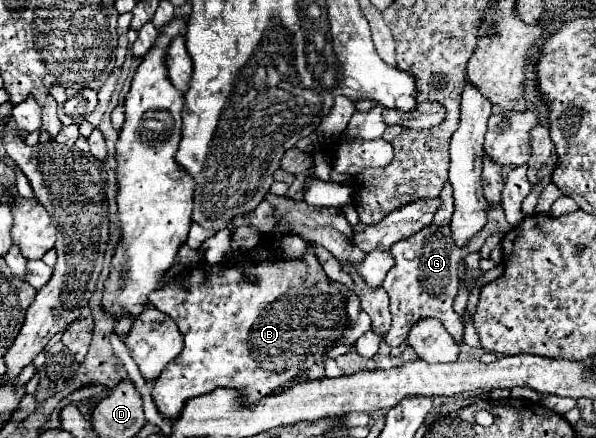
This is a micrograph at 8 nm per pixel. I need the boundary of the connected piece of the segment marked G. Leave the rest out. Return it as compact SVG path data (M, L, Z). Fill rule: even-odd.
M428 226L420 232L412 234L410 238L394 244L390 248L394 254L394 270L386 276L382 284L390 296L390 312L392 312L392 326L384 338L388 346L400 346L408 340L408 332L414 322L422 318L438 318L444 328L454 336L458 344L464 342L464 324L460 316L454 312L452 302L458 294L458 266L466 258L466 250L454 248L450 242L450 228L436 228Z

